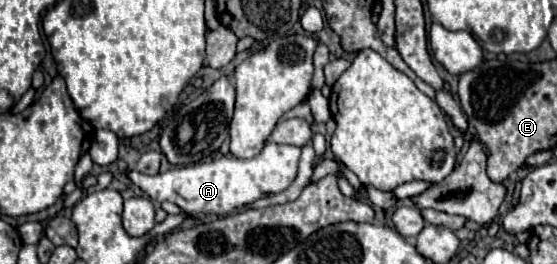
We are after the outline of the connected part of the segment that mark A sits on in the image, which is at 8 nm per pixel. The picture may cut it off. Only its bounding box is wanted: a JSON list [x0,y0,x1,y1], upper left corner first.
[129,141,301,217]

